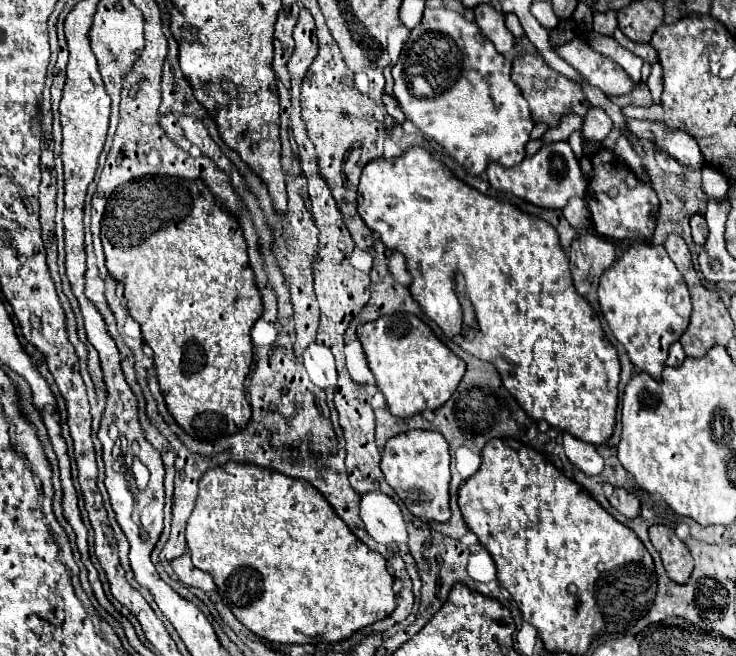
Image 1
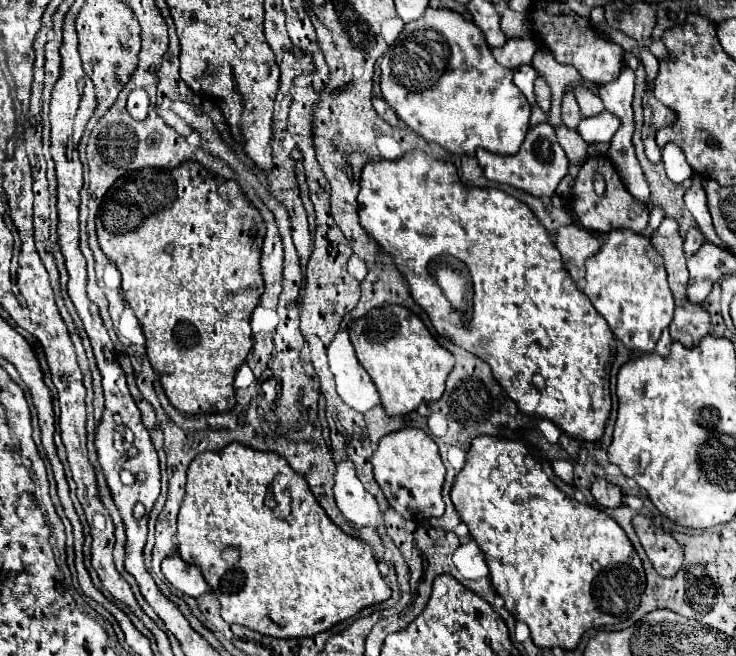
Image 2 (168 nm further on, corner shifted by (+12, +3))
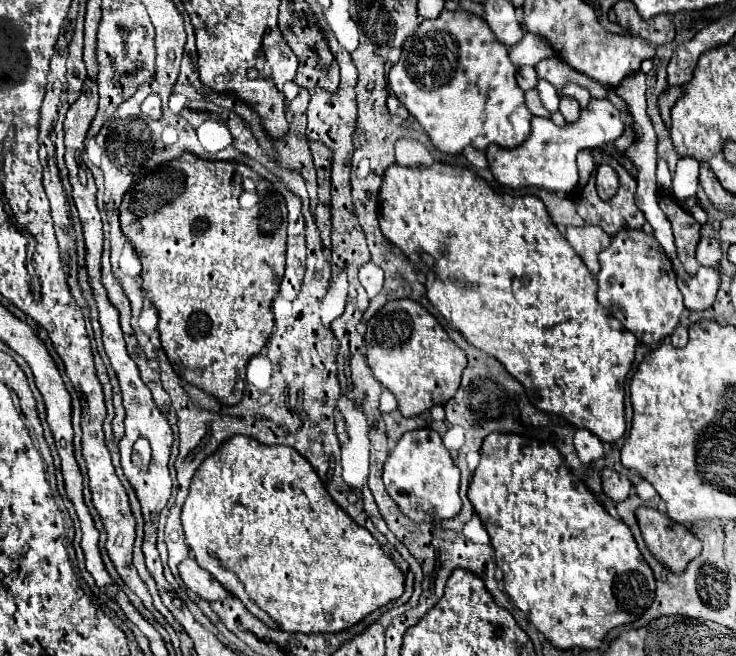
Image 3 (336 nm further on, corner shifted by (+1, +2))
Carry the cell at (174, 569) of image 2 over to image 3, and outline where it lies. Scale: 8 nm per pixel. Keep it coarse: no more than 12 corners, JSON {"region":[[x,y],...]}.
{"region":[[195,558],[179,564],[185,586],[213,602],[231,596]]}

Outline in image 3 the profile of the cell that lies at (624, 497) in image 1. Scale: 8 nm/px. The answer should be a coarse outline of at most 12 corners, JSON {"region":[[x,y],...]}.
{"region":[[603,468],[603,492],[617,502],[631,494],[629,478]]}

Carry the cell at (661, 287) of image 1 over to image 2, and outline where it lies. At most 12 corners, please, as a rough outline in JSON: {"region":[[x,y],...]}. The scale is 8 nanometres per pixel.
{"region":[[630,229],[586,261],[584,295],[652,353],[674,315],[662,255]]}

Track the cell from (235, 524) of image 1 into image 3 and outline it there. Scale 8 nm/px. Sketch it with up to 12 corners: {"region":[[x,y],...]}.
{"region":[[289,446],[201,462],[185,540],[267,626],[341,632],[405,574]]}

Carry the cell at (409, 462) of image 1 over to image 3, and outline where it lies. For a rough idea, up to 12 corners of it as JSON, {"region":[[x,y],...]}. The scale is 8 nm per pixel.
{"region":[[433,428],[403,434],[383,468],[415,522],[461,510],[459,468]]}

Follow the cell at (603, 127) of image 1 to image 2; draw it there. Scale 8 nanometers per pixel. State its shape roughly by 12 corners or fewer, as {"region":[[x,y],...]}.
{"region":[[572,93],[562,99],[562,121],[576,129],[582,121],[578,101]]}

